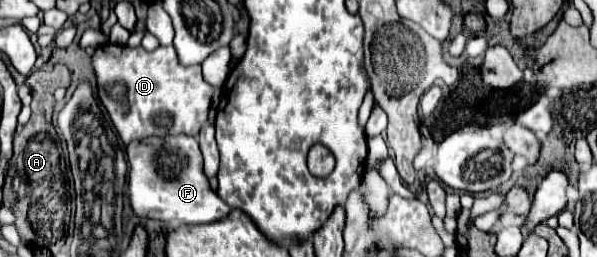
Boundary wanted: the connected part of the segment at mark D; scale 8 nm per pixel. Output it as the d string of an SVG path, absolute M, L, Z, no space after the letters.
M98 46L94 52L98 96L108 110L124 144L148 136L198 136L212 104L214 88L204 80L202 66L182 66L174 46L160 46L154 52L142 46Z

